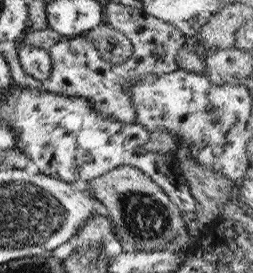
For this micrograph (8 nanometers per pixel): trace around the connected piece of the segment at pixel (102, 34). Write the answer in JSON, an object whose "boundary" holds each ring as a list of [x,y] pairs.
{"boundary":[[[105,22],[87,33],[75,36],[91,40],[99,56],[112,65],[125,62],[133,54],[133,45],[129,38]]]}

